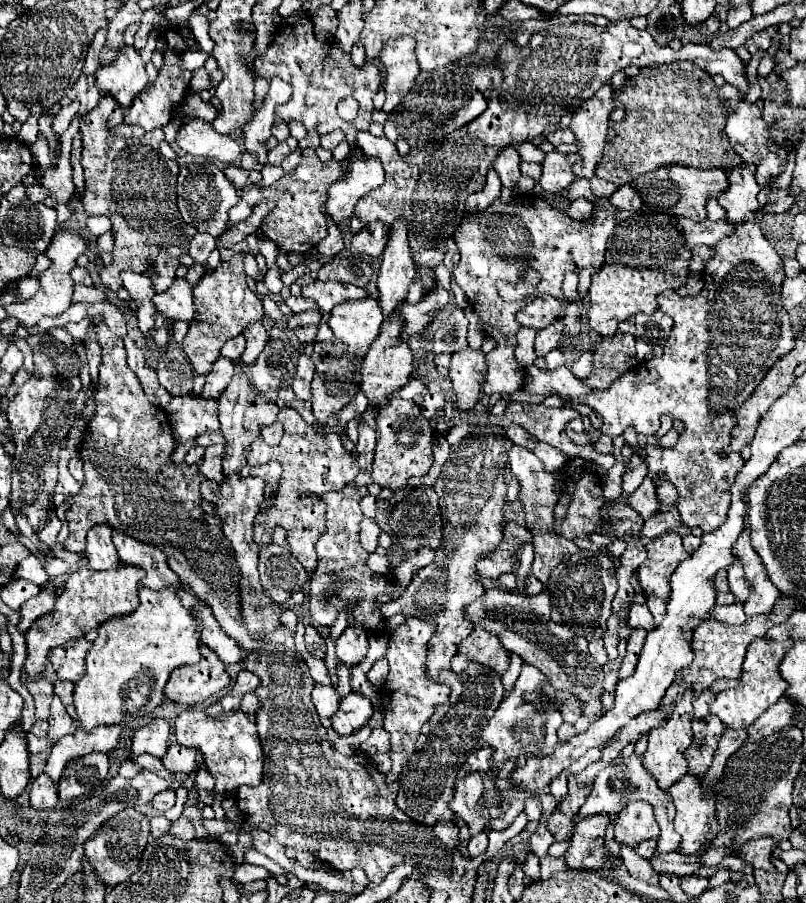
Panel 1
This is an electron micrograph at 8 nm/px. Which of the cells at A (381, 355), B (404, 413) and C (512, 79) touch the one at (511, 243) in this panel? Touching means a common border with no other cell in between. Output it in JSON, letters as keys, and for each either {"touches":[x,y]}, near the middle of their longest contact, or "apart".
{"A":"apart","B":"apart","C":{"touches":[459,226]}}

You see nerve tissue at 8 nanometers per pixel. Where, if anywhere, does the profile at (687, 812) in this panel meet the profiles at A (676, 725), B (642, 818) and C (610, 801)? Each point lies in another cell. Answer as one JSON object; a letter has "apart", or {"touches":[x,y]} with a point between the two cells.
{"A":{"touches":[676,781]},"B":"apart","C":{"touches":[673,819]}}

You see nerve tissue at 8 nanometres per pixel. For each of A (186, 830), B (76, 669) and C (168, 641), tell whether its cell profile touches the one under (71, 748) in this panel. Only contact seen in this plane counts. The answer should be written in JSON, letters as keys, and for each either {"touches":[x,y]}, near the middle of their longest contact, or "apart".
{"A":"apart","B":"apart","C":{"touches":[98,725]}}

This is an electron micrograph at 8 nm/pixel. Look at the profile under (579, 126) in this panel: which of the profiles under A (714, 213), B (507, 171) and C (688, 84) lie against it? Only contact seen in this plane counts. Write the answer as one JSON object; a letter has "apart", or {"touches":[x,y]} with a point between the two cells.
{"A":"apart","B":"apart","C":{"touches":[603,148]}}

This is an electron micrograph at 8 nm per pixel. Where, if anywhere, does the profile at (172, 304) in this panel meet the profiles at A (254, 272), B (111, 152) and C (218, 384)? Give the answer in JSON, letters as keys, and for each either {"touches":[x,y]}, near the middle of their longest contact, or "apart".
{"A":"apart","B":{"touches":[167,288]},"C":"apart"}

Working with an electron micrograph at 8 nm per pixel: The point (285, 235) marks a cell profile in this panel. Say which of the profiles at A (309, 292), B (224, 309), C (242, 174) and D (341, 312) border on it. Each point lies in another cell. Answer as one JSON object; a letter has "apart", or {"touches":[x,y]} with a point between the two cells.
{"A":"apart","B":"apart","C":{"touches":[246,185]},"D":"apart"}

